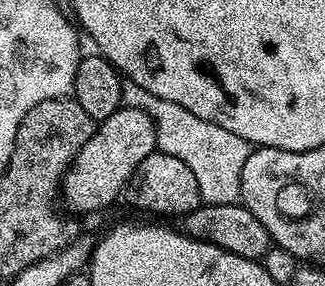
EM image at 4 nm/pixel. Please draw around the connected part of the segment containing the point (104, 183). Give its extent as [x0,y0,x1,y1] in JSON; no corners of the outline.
[61,106,158,215]

